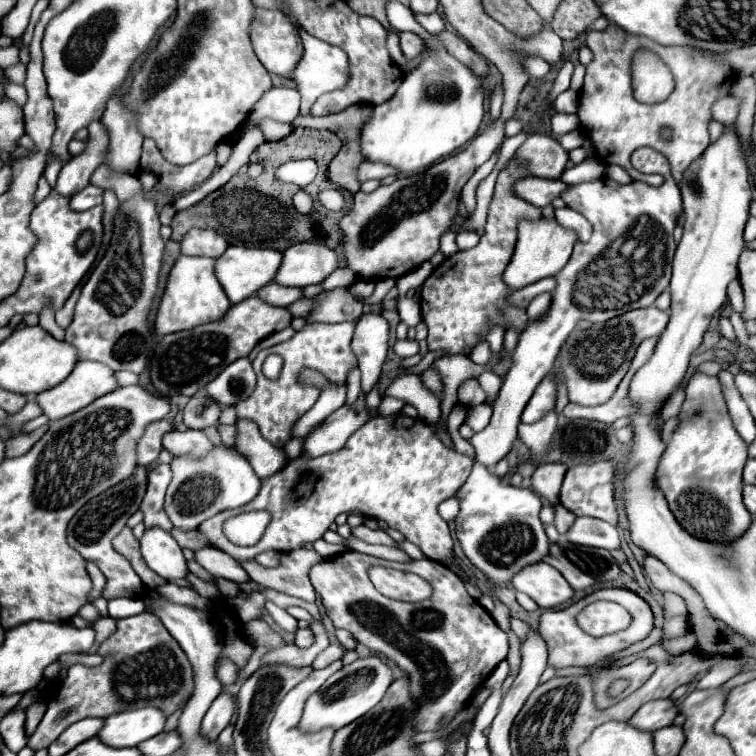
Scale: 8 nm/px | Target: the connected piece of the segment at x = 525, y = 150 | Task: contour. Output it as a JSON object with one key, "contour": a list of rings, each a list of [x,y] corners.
{"contour":[[[530,135],[516,151],[516,157],[526,163],[532,175],[558,179],[568,163],[568,151],[552,137]]]}

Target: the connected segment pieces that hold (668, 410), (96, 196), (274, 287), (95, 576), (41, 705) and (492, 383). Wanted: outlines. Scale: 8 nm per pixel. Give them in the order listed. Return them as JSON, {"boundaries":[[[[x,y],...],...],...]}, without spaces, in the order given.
{"boundaries":[[[[676,389],[668,399],[666,399],[666,403],[664,403],[664,407],[658,411],[658,419],[660,421],[666,421],[666,419],[670,419],[670,417],[676,417],[678,413],[680,413],[680,407],[682,407],[682,403],[684,403],[684,389]]],[[[86,185],[80,193],[76,193],[72,199],[70,199],[70,207],[74,211],[86,211],[94,205],[100,205],[102,203],[102,193],[104,189],[96,187],[96,185]]],[[[268,283],[268,287],[262,287],[258,291],[258,297],[264,299],[266,303],[288,307],[294,301],[302,299],[304,295],[302,295],[302,289],[300,287],[284,287],[284,285],[278,285],[278,283]]],[[[92,561],[86,563],[86,569],[88,569],[88,575],[90,575],[92,583],[94,583],[94,593],[90,595],[90,601],[94,601],[96,597],[102,595],[102,589],[104,589],[104,575],[102,575],[102,571],[100,571]]],[[[36,701],[36,703],[32,703],[32,705],[26,709],[26,723],[24,723],[26,737],[30,737],[30,735],[36,731],[40,719],[44,717],[44,711],[46,711],[46,703],[44,703],[44,701]]],[[[484,371],[484,373],[478,377],[478,383],[480,383],[480,387],[486,391],[486,395],[488,395],[486,403],[492,403],[492,401],[496,399],[498,391],[500,391],[502,377],[496,375],[496,373],[492,373],[492,371]]]]}

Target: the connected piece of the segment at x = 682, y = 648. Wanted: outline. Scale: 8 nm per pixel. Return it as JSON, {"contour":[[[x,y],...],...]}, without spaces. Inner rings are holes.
{"contour":[[[688,632],[685,636],[674,638],[662,643],[663,647],[672,654],[679,654],[690,650],[696,643],[696,636],[692,632]]]}

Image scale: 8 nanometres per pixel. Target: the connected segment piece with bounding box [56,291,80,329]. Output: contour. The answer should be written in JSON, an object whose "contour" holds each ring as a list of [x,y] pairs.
{"contour":[[[74,291],[74,293],[68,297],[68,301],[64,303],[64,307],[62,307],[60,311],[56,311],[56,323],[58,323],[62,329],[66,329],[68,323],[72,321],[72,313],[74,313],[74,305],[76,305],[78,295],[80,295],[80,293]]]}

